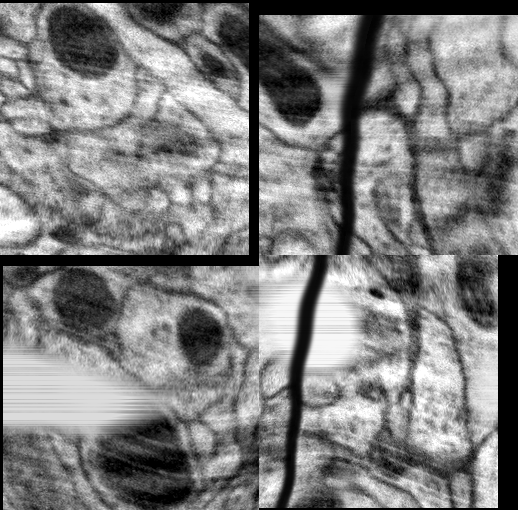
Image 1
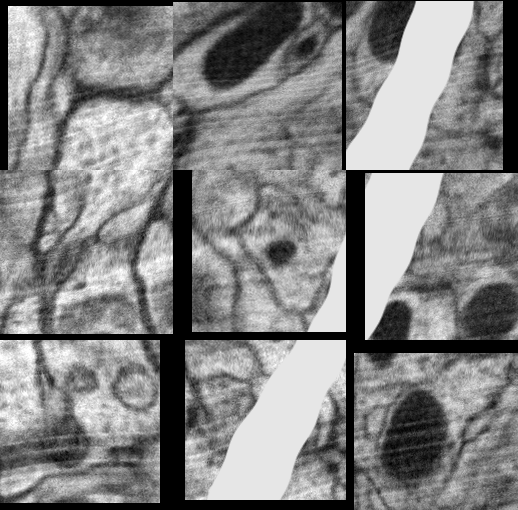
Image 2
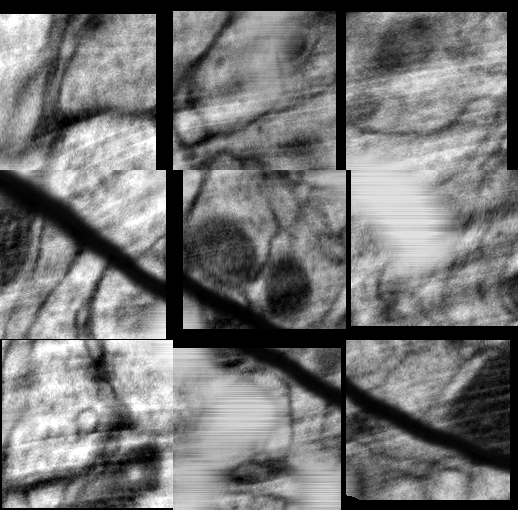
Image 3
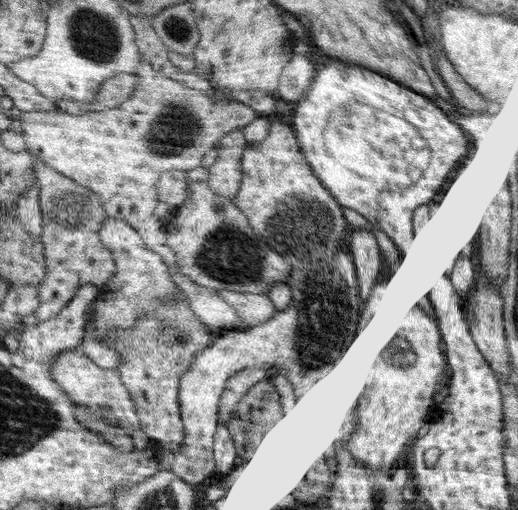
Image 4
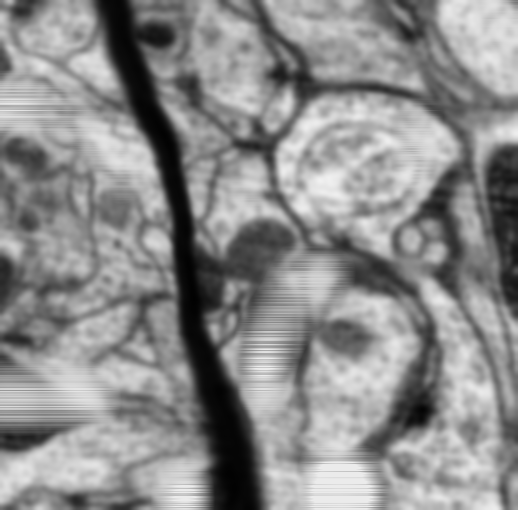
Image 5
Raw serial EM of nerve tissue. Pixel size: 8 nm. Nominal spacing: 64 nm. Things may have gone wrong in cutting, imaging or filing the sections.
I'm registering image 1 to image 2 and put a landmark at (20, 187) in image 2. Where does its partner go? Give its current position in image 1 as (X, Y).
(445, 189)

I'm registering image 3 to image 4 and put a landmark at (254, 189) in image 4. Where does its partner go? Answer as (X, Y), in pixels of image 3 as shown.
(258, 208)

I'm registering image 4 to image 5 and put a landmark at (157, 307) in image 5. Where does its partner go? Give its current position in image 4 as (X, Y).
(106, 302)

